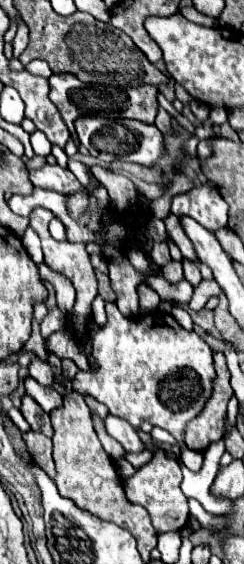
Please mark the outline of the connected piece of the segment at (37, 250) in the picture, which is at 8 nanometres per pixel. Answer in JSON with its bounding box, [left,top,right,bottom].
[22,227,44,265]

